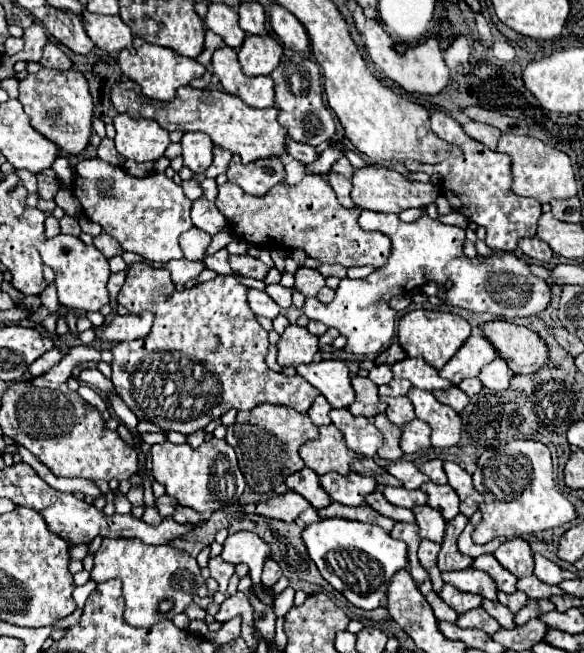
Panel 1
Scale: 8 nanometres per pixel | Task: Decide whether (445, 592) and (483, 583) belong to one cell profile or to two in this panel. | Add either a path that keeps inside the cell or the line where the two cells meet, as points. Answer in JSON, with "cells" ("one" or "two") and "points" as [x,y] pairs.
{"cells":"two","points":[[445,584],[453,585],[454,587],[456,587],[456,589],[459,589],[460,591],[481,595],[483,599]]}

